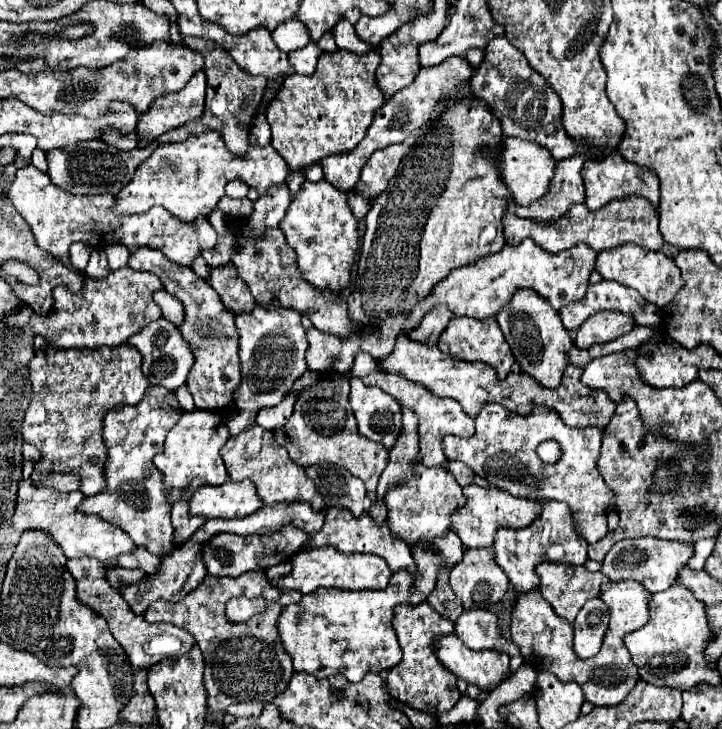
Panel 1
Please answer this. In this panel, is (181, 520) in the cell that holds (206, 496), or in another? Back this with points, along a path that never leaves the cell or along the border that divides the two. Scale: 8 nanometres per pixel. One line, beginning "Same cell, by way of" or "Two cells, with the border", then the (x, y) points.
Two cells, with the border (204, 484), (201, 485), (201, 487), (199, 487), (194, 492), (193, 497), (190, 498), (189, 513), (190, 516), (202, 517), (205, 521)

